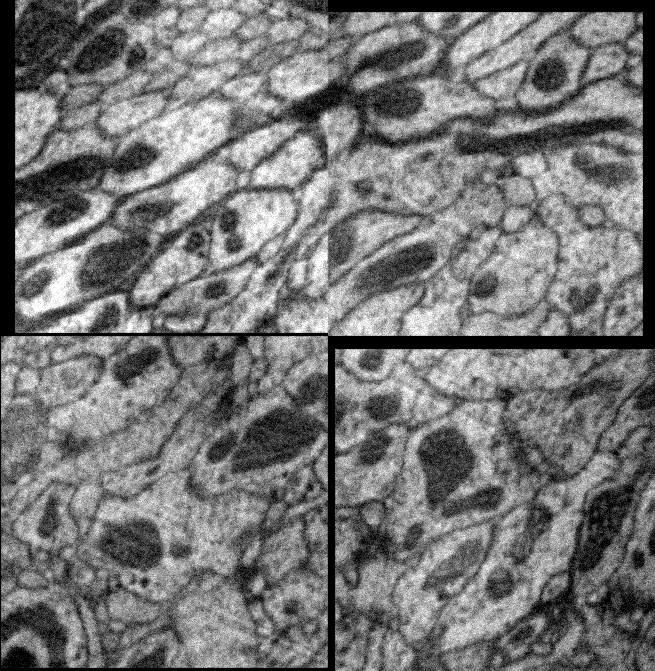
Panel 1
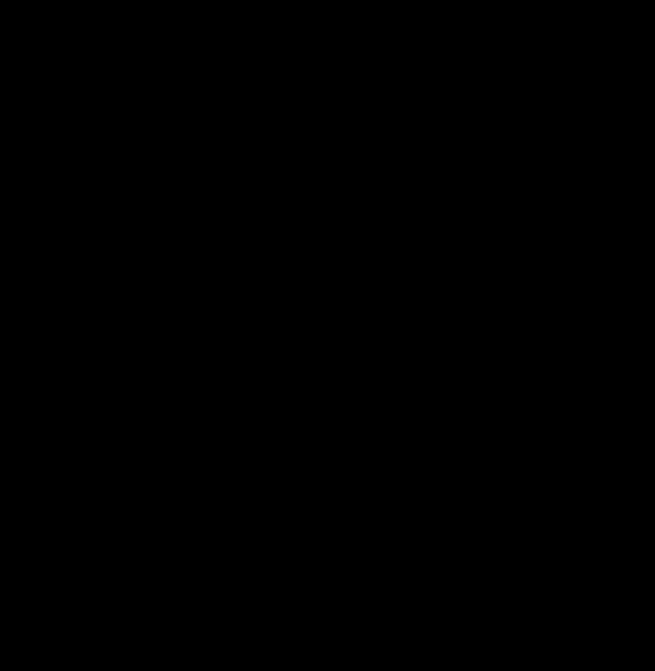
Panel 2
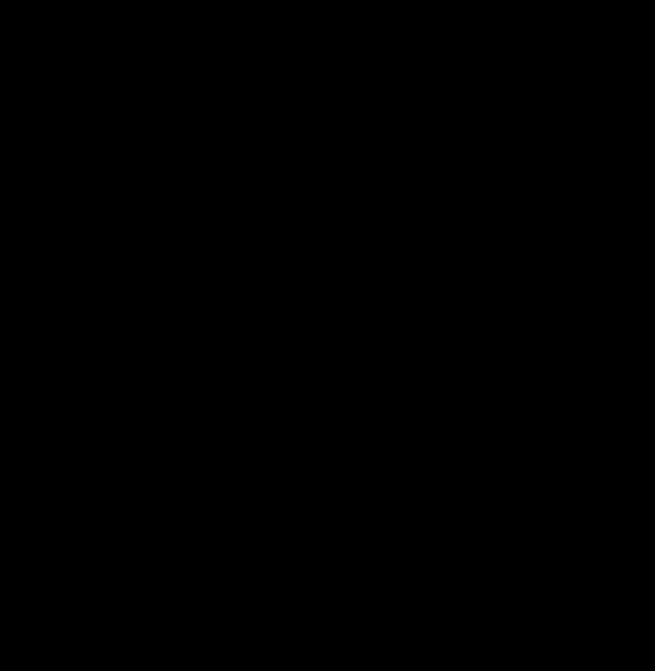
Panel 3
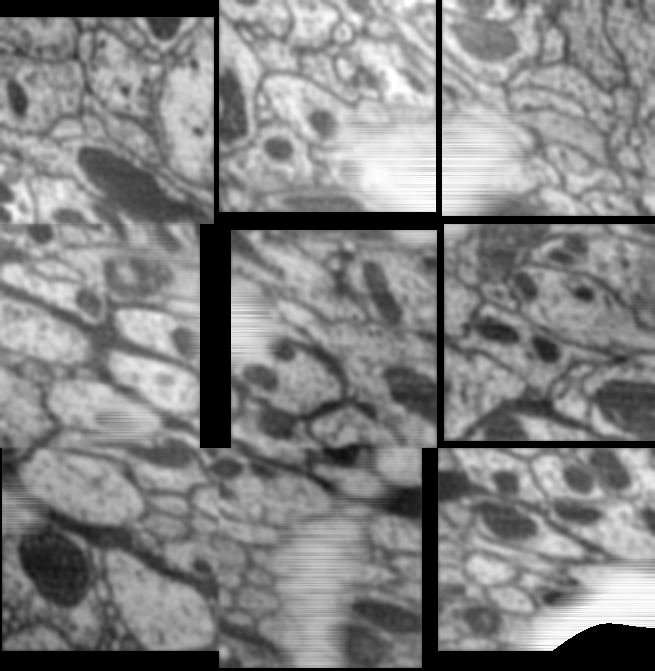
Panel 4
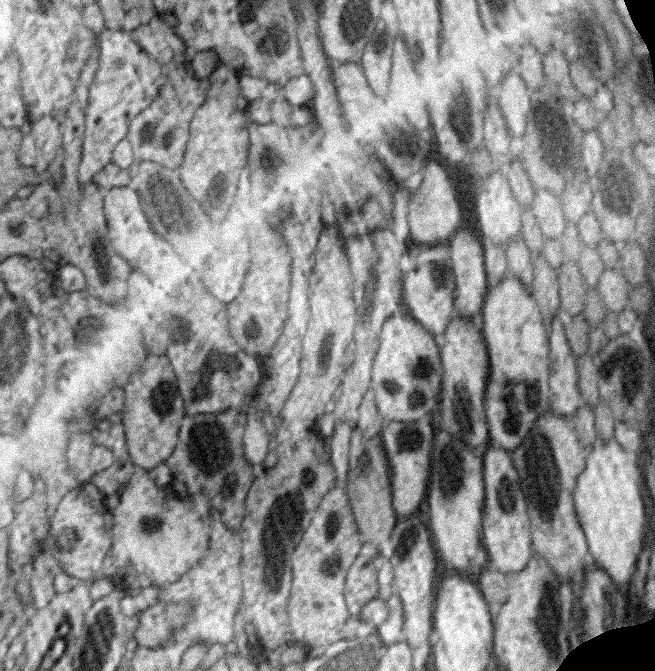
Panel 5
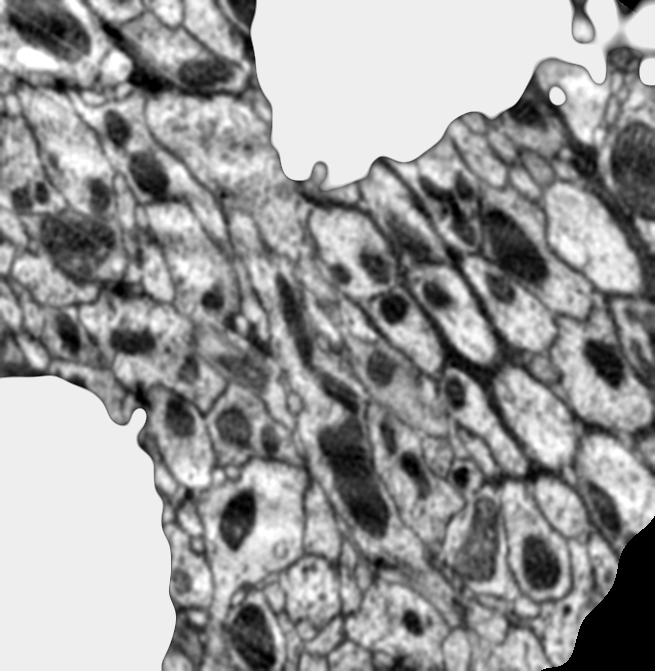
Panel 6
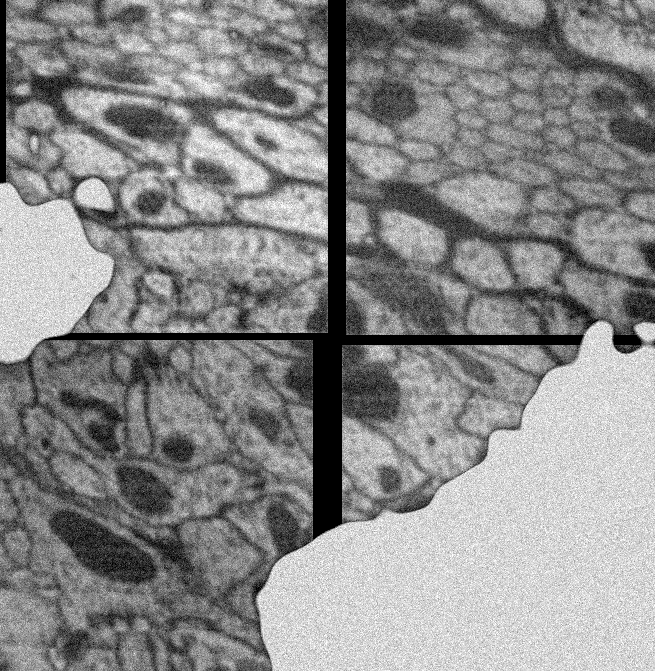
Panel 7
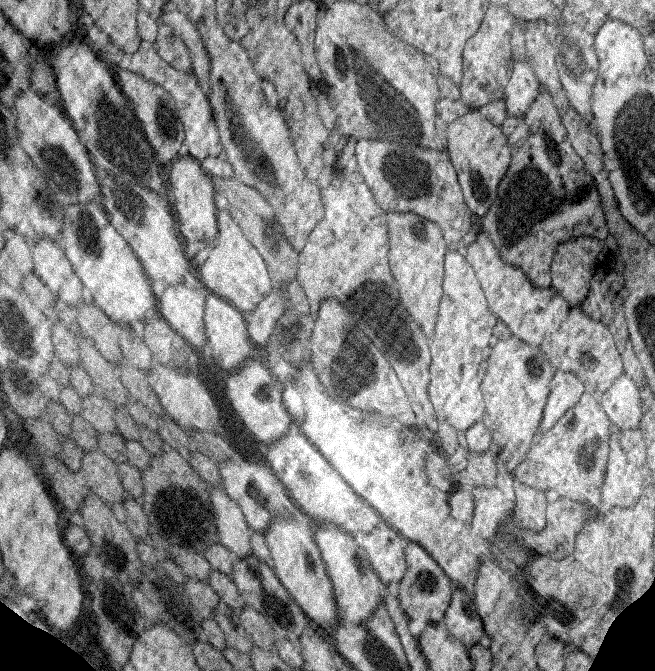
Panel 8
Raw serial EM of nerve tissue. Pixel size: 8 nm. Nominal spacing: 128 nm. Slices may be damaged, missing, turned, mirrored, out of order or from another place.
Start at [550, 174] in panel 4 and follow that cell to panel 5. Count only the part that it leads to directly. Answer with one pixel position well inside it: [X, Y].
[129, 233]

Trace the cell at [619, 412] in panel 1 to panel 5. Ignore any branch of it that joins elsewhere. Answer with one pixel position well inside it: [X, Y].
[46, 133]

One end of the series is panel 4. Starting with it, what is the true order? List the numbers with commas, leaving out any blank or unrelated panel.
4, 6, 5, 1, 8, 7

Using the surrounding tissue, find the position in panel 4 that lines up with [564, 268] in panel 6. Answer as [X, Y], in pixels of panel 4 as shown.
[74, 448]

